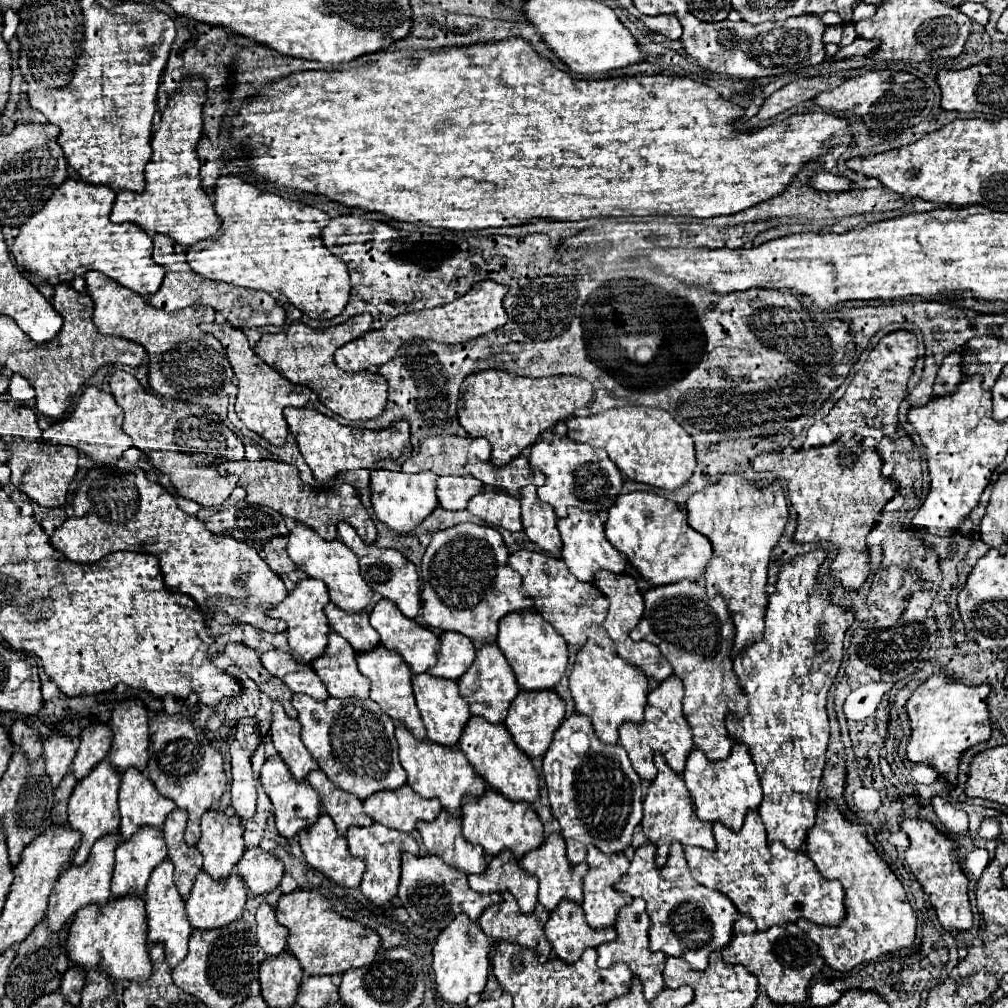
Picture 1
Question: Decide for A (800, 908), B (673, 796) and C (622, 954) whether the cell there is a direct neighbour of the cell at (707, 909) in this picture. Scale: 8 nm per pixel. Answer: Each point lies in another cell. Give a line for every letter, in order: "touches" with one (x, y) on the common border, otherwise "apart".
A: touches (707, 886)
B: touches (668, 851)
C: touches (648, 927)

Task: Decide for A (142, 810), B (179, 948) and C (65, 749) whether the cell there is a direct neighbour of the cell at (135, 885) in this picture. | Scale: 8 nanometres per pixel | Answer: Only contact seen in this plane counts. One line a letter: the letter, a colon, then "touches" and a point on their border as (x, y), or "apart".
A: touches (142, 826)
B: touches (150, 874)
C: apart

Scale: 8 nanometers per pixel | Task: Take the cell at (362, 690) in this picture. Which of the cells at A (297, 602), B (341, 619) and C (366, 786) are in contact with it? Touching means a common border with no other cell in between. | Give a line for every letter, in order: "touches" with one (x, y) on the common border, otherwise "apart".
A: touches (324, 649)
B: touches (344, 638)
C: touches (349, 696)

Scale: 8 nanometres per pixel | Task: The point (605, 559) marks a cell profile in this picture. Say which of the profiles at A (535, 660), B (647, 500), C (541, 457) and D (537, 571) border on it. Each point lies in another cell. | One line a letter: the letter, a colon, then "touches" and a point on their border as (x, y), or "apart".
A: apart
B: touches (612, 544)
C: touches (581, 509)
D: touches (574, 574)

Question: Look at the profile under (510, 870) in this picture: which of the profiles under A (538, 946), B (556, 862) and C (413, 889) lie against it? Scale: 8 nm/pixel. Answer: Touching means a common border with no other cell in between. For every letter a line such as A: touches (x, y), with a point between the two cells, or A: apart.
A: touches (517, 903)
B: touches (530, 874)
C: touches (478, 891)

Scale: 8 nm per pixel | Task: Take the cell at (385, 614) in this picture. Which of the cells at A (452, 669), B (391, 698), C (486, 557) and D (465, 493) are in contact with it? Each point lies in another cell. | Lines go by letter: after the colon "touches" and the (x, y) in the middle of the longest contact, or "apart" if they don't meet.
A: touches (437, 654)
B: touches (399, 655)
C: touches (431, 628)
D: apart

